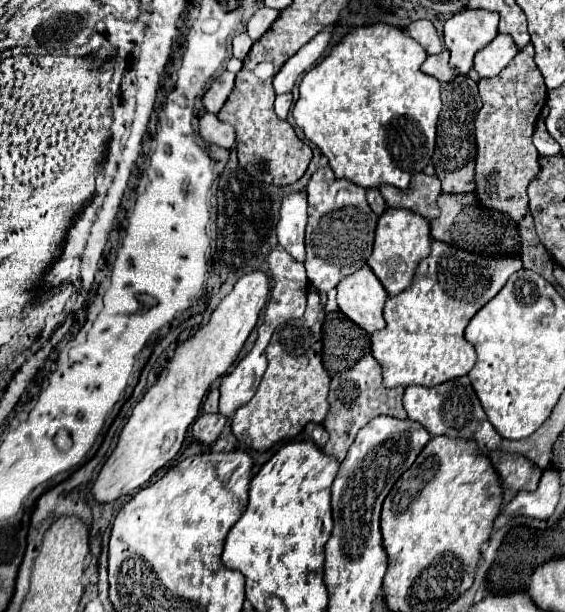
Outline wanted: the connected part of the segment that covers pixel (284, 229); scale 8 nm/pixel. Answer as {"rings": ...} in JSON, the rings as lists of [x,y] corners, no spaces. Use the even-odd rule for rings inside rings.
{"rings":[[[296,192],[284,198],[278,222],[280,246],[298,262],[306,260],[304,228],[306,228],[306,192]]]}

